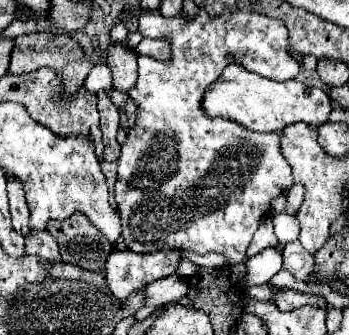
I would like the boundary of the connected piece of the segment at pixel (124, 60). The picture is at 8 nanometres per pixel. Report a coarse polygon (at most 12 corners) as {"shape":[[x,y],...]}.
{"shape":[[111,44],[107,66],[113,88],[129,92],[137,80],[137,54]]}

